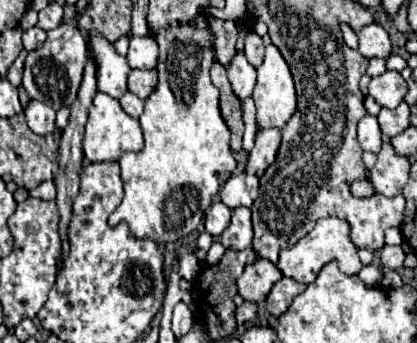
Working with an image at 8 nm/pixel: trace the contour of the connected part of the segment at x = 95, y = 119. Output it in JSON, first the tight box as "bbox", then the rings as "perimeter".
{"bbox":[83,93,143,163],"perimeter":[[[97,93],[89,107],[89,121],[85,125],[85,137],[83,137],[85,157],[93,163],[113,161],[113,159],[119,159],[125,151],[141,151],[141,149],[143,149],[143,133],[141,133],[139,121],[129,117],[121,109],[117,99],[105,93]]]}

